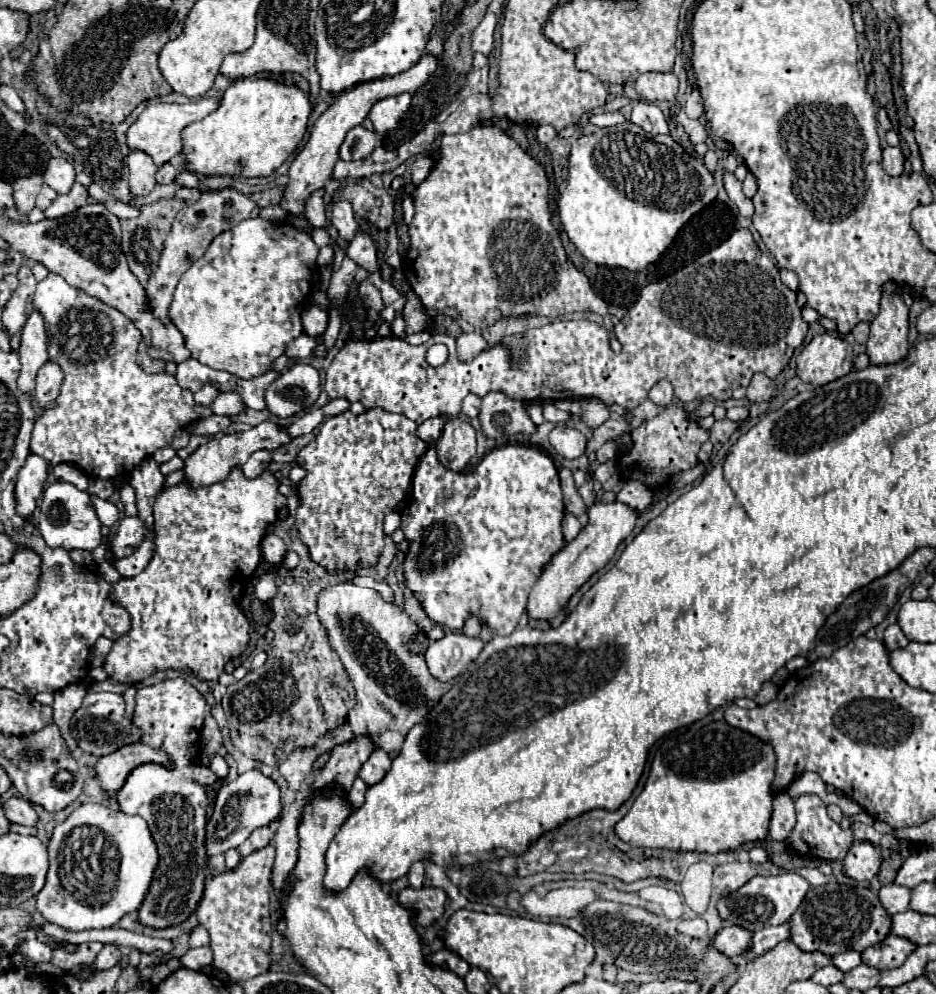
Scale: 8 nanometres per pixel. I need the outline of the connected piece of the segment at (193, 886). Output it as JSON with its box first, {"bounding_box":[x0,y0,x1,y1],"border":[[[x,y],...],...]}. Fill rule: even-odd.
{"bounding_box":[118,678,218,928],"border":[[[166,678],[154,686],[144,686],[136,692],[136,710],[132,722],[140,728],[142,742],[156,750],[164,750],[172,762],[172,768],[154,762],[136,766],[128,774],[124,786],[118,790],[120,810],[124,814],[142,816],[148,822],[150,832],[158,844],[160,864],[154,874],[152,888],[138,910],[138,920],[146,926],[166,928],[172,924],[180,924],[190,914],[194,914],[196,904],[200,902],[204,892],[208,864],[204,850],[208,806],[206,788],[218,780],[208,766],[196,760],[202,744],[202,724],[208,714],[210,704],[184,678]]]}

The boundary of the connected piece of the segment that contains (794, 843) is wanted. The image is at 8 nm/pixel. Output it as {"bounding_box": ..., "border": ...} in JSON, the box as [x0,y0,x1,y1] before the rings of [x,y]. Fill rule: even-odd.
{"bounding_box":[786,794,852,860],"border":[[[802,794],[794,800],[796,806],[796,828],[792,838],[786,840],[786,846],[802,858],[828,858],[828,860],[842,860],[852,846],[852,832],[842,830],[828,814],[826,804],[816,794]]]}

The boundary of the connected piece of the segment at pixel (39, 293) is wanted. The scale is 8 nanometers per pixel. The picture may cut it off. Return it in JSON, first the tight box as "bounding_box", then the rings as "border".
{"bounding_box":[30,274,212,478],"border":[[[48,274],[42,282],[38,282],[38,288],[36,288],[36,294],[34,294],[32,304],[34,304],[34,310],[38,310],[38,312],[42,314],[42,318],[44,318],[44,322],[46,322],[46,330],[50,330],[50,332],[48,332],[48,358],[50,358],[52,362],[56,362],[56,364],[62,368],[62,372],[64,372],[62,390],[60,390],[60,396],[58,396],[58,400],[56,400],[58,404],[56,404],[54,408],[48,408],[48,410],[44,410],[44,412],[40,414],[40,418],[34,422],[34,432],[32,432],[32,440],[30,440],[30,450],[32,450],[34,454],[46,458],[48,464],[56,466],[56,464],[60,464],[60,462],[72,462],[74,466],[82,468],[88,478],[114,478],[114,476],[126,478],[126,476],[130,474],[130,470],[134,470],[134,466],[138,466],[138,462],[142,462],[146,456],[152,456],[156,450],[160,450],[160,448],[164,448],[164,446],[170,446],[172,436],[174,436],[176,430],[186,428],[186,426],[188,426],[192,420],[196,420],[196,418],[208,418],[208,416],[212,414],[210,408],[206,408],[206,406],[196,406],[196,404],[194,404],[194,398],[192,398],[192,392],[182,390],[182,388],[178,386],[178,382],[176,382],[174,376],[170,376],[170,374],[166,374],[166,372],[162,372],[162,374],[146,374],[146,372],[136,364],[138,340],[142,340],[142,334],[140,334],[140,330],[138,330],[122,312],[118,312],[118,310],[106,306],[104,302],[100,302],[98,298],[92,298],[92,296],[88,296],[86,292],[82,292],[82,290],[70,286],[70,284],[68,284],[62,276],[58,276],[58,274]]]}

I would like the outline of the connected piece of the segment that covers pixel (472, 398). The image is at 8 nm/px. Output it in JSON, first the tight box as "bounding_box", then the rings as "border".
{"bounding_box":[462,394,480,418],"border":[[[468,394],[462,402],[462,414],[468,418],[476,418],[480,412],[480,398],[476,394]]]}

